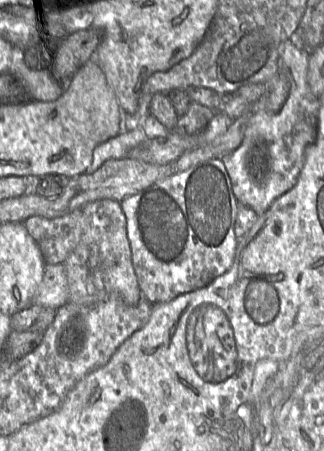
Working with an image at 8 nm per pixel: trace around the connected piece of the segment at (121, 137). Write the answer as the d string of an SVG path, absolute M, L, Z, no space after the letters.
M141 128L120 133L99 144L93 151L92 163L87 172L93 173L106 161L127 157L127 154L147 139Z

